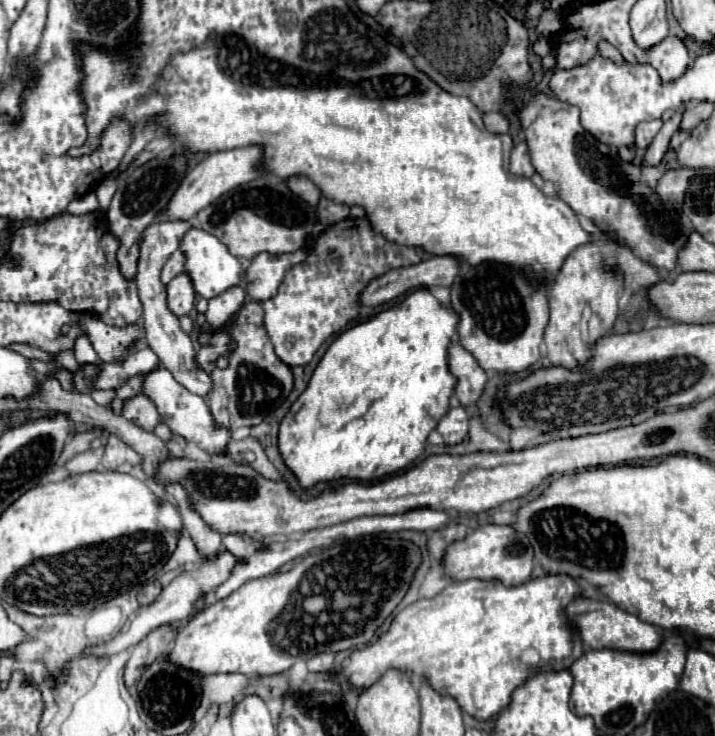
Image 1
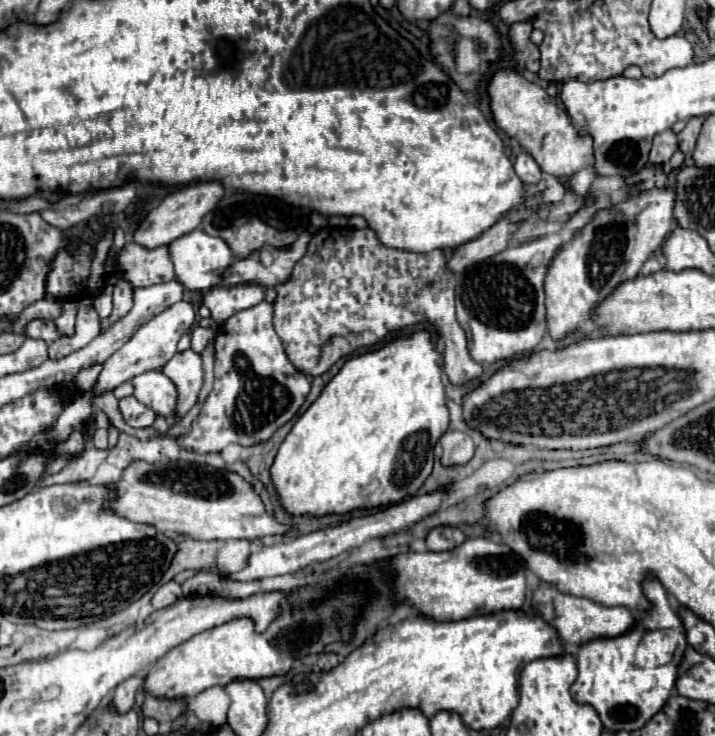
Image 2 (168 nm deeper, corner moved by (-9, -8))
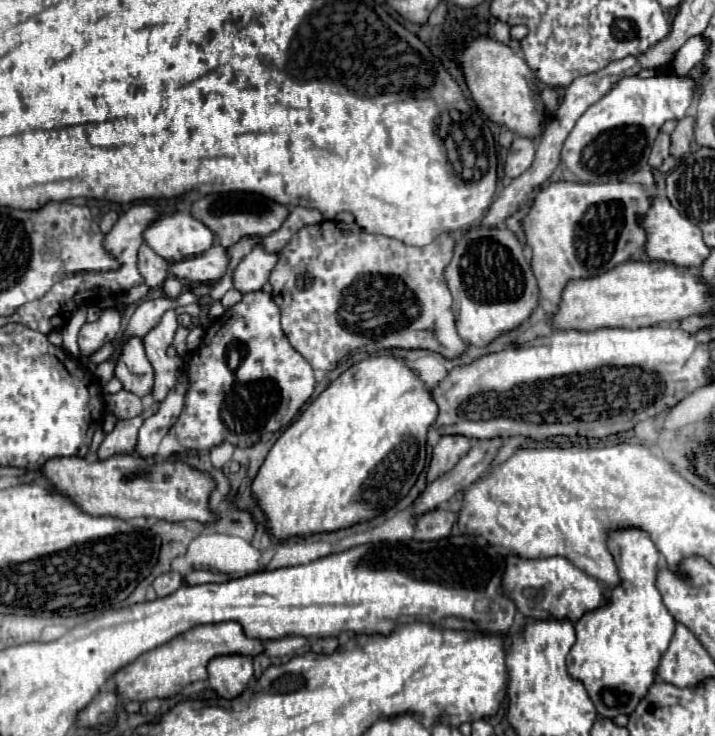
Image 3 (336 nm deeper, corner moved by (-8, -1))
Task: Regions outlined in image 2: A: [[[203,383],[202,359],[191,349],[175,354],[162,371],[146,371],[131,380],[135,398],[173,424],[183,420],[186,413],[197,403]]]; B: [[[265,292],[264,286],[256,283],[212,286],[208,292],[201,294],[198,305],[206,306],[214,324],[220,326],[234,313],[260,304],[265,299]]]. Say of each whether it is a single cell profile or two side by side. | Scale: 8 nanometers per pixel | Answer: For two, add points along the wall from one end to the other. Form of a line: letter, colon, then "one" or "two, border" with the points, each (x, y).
A: two, border (162, 371), (173, 383), (176, 391), (174, 411), (170, 419)
B: one

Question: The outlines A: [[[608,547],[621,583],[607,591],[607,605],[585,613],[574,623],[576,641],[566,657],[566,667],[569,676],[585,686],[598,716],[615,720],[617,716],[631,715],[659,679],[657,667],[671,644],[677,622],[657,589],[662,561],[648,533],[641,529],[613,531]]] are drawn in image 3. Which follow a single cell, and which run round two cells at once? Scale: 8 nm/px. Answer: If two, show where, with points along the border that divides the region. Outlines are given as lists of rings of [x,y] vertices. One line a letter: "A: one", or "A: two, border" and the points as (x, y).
A: one

